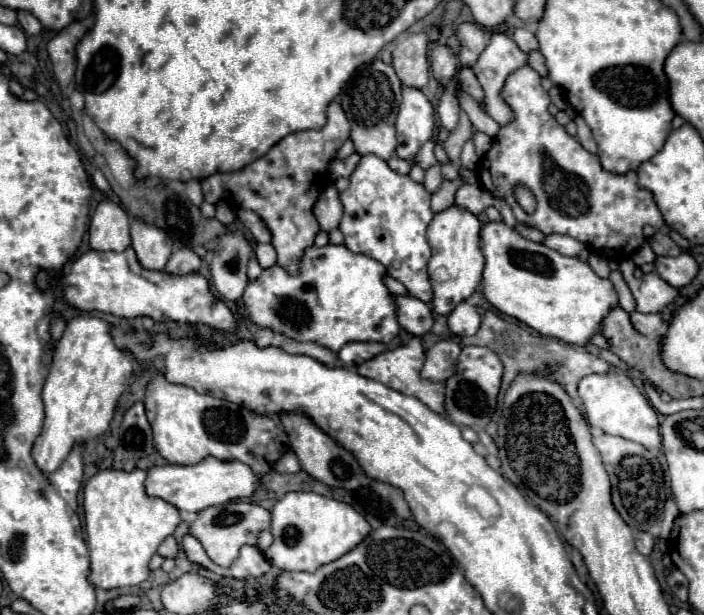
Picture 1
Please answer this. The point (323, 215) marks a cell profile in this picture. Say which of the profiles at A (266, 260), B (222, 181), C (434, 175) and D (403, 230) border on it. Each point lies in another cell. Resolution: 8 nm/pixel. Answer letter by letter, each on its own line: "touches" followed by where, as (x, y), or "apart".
A: apart
B: touches (313, 207)
C: apart
D: touches (342, 209)

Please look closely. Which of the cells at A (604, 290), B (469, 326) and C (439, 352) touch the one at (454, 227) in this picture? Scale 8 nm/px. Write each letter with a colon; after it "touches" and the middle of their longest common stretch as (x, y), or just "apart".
A: touches (482, 253)
B: touches (455, 306)
C: apart

